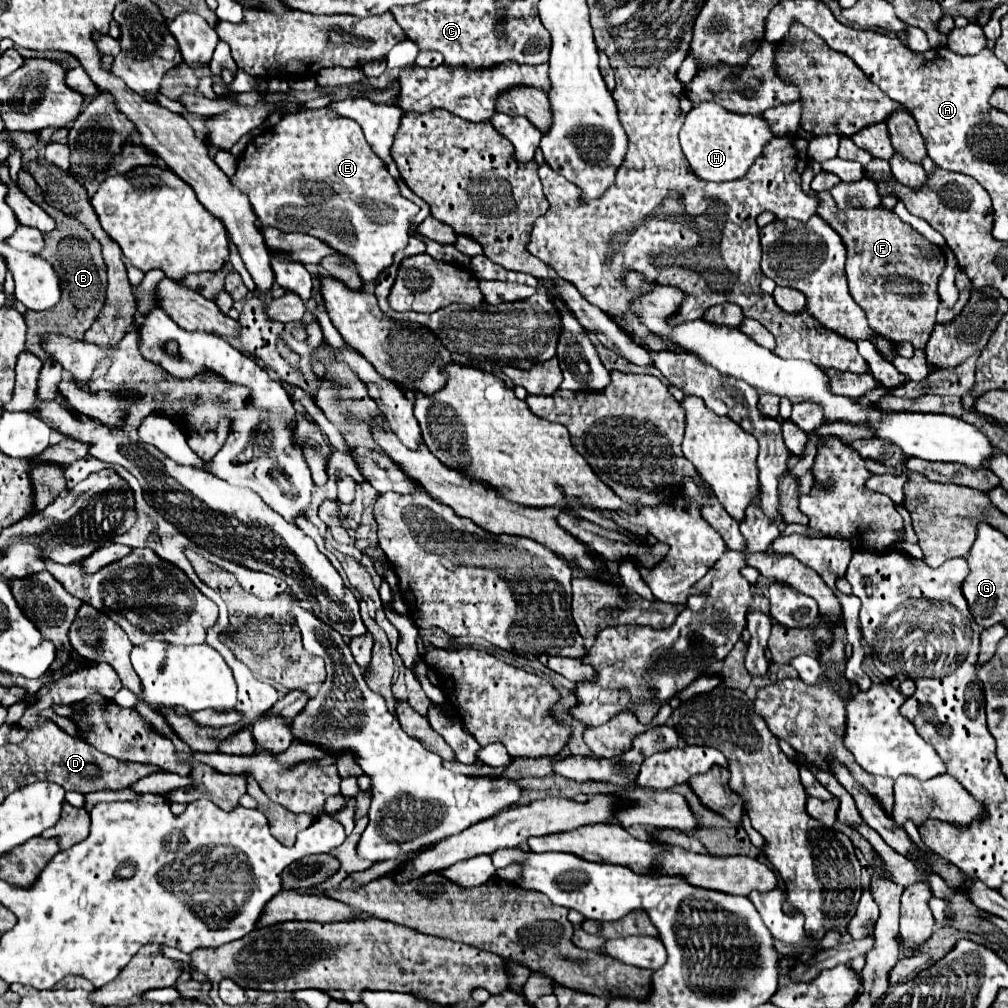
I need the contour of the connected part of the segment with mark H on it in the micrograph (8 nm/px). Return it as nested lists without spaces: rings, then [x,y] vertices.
[[[699,102],[687,114],[679,138],[689,166],[699,178],[727,182],[743,178],[775,134],[761,114],[735,114],[717,102]]]

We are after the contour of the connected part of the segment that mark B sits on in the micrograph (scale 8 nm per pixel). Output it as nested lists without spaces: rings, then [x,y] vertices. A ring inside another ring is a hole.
[[[19,170],[19,180],[17,180],[19,188],[35,202],[39,204],[53,220],[55,220],[55,230],[51,230],[49,234],[45,234],[45,248],[57,252],[57,256],[45,256],[45,260],[49,260],[53,264],[53,270],[59,274],[59,278],[63,280],[63,292],[65,296],[61,296],[59,304],[45,310],[45,312],[29,312],[23,314],[25,324],[27,324],[27,342],[31,346],[31,340],[35,340],[35,346],[43,346],[43,336],[47,334],[59,334],[59,336],[69,336],[75,340],[83,340],[83,334],[89,330],[91,322],[95,322],[95,318],[99,316],[103,304],[105,304],[105,290],[107,290],[107,266],[103,262],[99,244],[95,242],[95,238],[89,234],[89,230],[85,226],[81,226],[81,222],[77,222],[75,218],[63,214],[61,210],[49,206],[41,194],[41,188],[37,186],[37,182],[31,178],[29,172]],[[63,242],[73,242],[75,246],[75,258],[63,258]]]

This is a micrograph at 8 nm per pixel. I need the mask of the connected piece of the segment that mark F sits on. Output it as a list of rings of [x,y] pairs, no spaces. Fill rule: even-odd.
[[[829,192],[821,194],[821,210],[817,210],[817,214],[821,218],[825,218],[825,222],[829,222],[837,234],[841,234],[845,248],[847,248],[847,264],[845,264],[845,272],[847,272],[847,280],[849,280],[849,292],[853,296],[853,300],[865,310],[869,326],[873,330],[877,330],[877,334],[891,338],[895,342],[911,342],[915,348],[925,350],[925,344],[929,340],[929,334],[935,326],[935,314],[939,308],[939,294],[937,294],[937,282],[941,272],[945,270],[945,256],[943,250],[937,248],[935,244],[927,242],[921,234],[917,234],[909,224],[903,224],[897,214],[893,210],[887,210],[883,206],[875,206],[875,208],[849,208],[849,210],[841,210],[835,206],[833,198]],[[893,276],[903,276],[907,280],[913,282],[913,286],[907,286],[907,292],[901,296],[885,296],[885,278],[893,278]]]

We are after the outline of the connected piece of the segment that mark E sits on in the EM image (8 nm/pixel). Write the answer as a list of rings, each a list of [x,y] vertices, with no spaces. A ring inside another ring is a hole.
[[[329,108],[287,114],[279,124],[255,136],[239,156],[237,172],[229,180],[249,198],[263,226],[315,236],[347,254],[357,264],[363,286],[375,282],[379,272],[393,262],[395,252],[409,244],[411,218],[419,212],[415,202],[401,196],[397,182],[365,142],[361,126],[349,118],[337,118]]]

